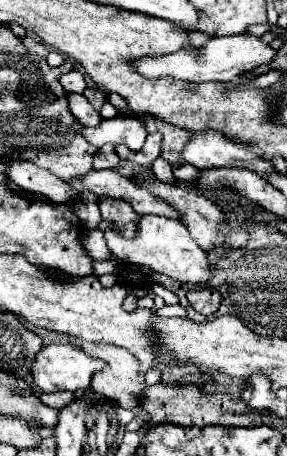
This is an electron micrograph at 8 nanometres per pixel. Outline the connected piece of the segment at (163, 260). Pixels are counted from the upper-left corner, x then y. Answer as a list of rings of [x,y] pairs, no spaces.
[[[137,216],[137,236],[133,240],[127,240],[119,234],[117,224],[111,220],[101,220],[97,224],[97,230],[101,230],[105,234],[107,246],[109,250],[127,264],[137,264],[137,266],[145,266],[151,268],[159,274],[165,274],[173,280],[179,282],[193,282],[193,284],[205,284],[211,276],[209,272],[209,264],[207,264],[207,252],[201,250],[195,240],[189,236],[187,228],[183,222],[175,220],[175,218],[165,218],[165,216]]]

